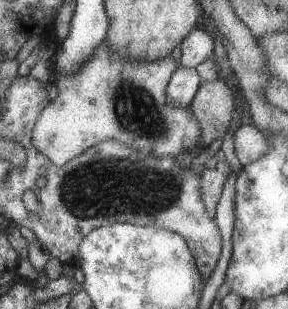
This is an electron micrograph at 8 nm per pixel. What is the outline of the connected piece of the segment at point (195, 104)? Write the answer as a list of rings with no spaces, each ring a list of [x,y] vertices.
[[[220,78],[209,82],[201,81],[188,105],[191,114],[197,119],[201,133],[197,153],[215,137],[225,134],[232,117],[234,98],[234,89]]]

